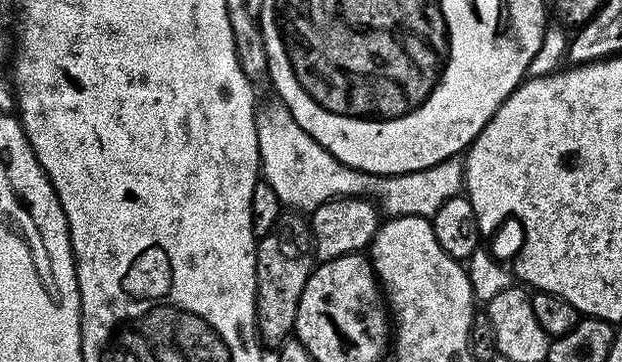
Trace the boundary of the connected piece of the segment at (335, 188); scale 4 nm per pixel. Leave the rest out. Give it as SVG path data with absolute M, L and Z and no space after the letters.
M280 102L260 105L257 113L257 141L261 155L260 175L275 194L279 194L286 209L301 214L311 214L323 202L336 200L339 196L359 196L368 198L379 205L386 217L424 216L431 218L447 198L462 191L465 166L460 159L444 160L430 168L404 172L398 176L372 176L340 164L287 110Z

